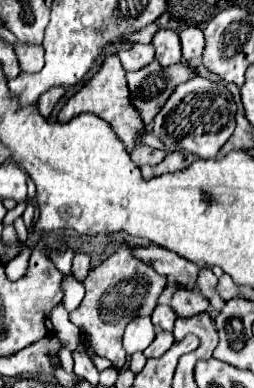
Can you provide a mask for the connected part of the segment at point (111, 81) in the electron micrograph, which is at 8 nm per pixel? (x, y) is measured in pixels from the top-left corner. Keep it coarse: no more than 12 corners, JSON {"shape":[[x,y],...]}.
{"shape":[[118,56],[58,114],[104,118],[126,150],[140,146],[146,126],[134,108]]}

